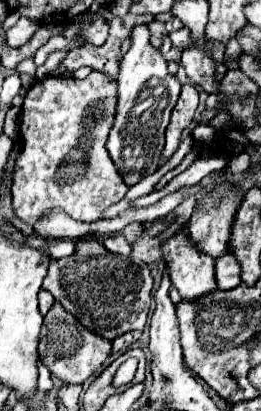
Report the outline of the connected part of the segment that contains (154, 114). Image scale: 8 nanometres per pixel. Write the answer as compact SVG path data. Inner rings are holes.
M146 24L132 28L132 46L118 72L118 110L114 126L108 134L106 150L116 164L126 186L138 184L144 176L154 174L162 166L162 146L172 108L180 94L180 82L168 74L164 56L150 46Z

